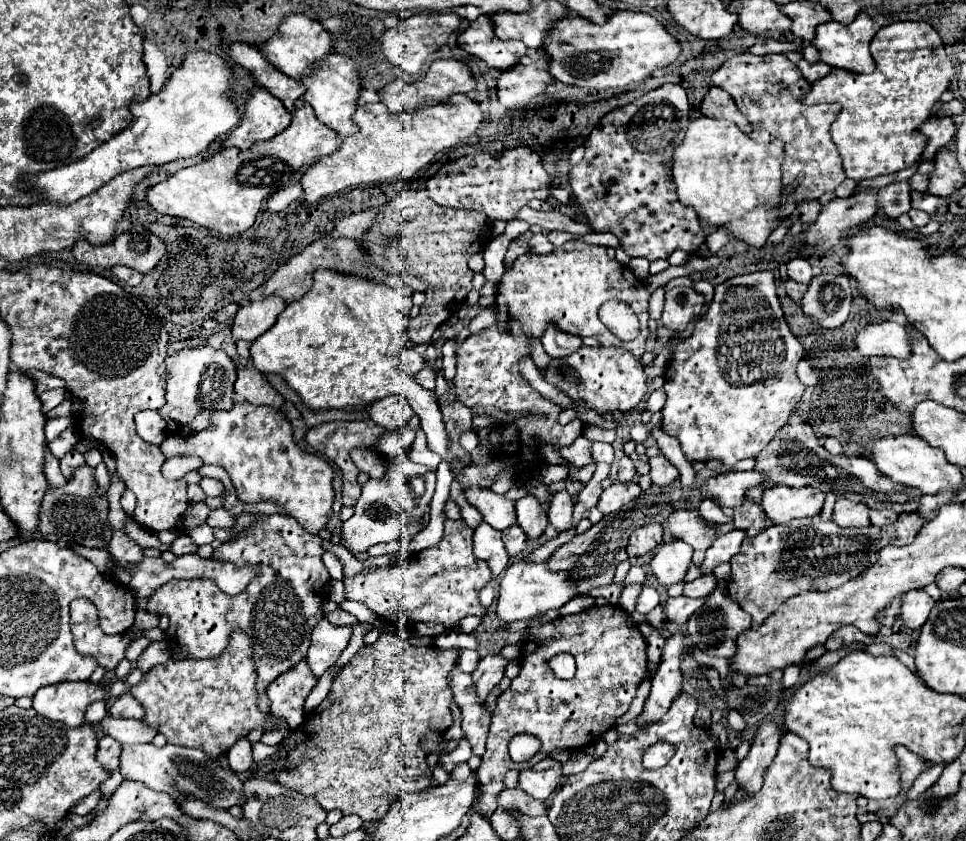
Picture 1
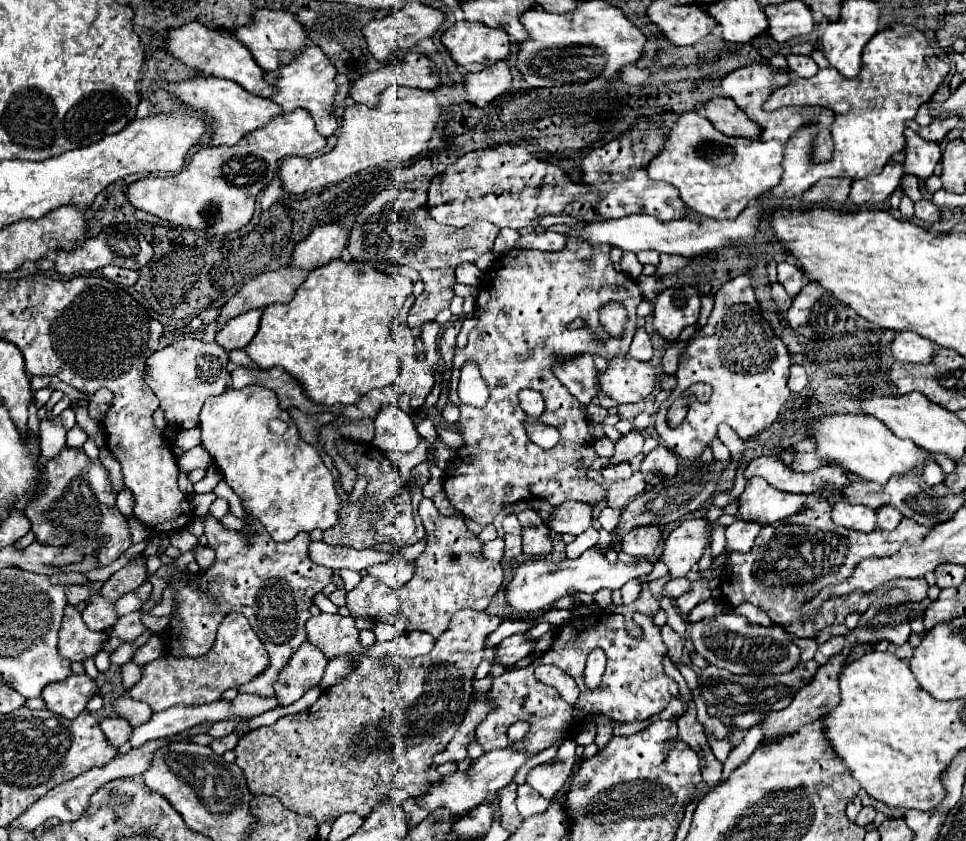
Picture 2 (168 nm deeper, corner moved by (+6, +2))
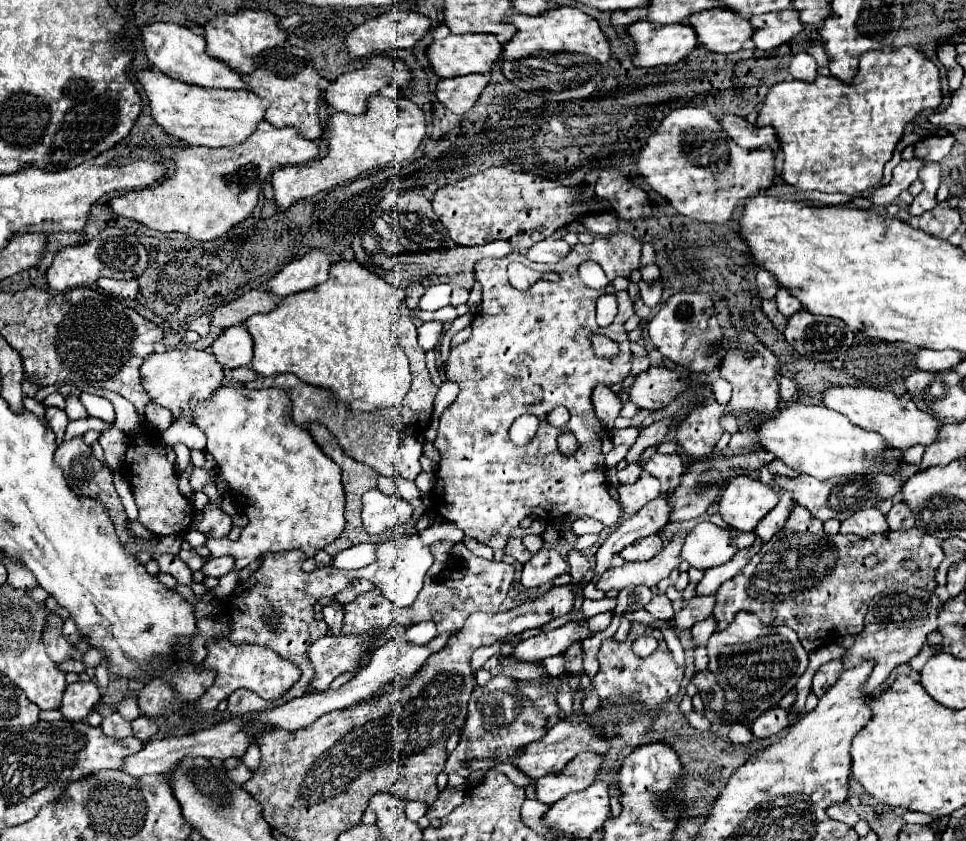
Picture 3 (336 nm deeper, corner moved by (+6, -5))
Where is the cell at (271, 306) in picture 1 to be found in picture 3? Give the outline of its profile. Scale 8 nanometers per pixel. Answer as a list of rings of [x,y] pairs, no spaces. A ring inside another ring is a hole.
[[[245,324],[227,328],[213,344],[211,352],[219,364],[225,368],[239,368],[249,366],[253,356],[253,340]]]

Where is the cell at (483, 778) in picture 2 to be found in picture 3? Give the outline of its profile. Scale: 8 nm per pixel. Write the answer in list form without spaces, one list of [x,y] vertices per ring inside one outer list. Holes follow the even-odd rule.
[[[561,720],[559,724],[555,724],[545,738],[541,738],[541,742],[531,742],[529,746],[525,746],[525,750],[521,750],[521,754],[515,754],[513,758],[509,758],[523,774],[527,774],[529,778],[541,778],[545,774],[557,772],[561,770],[573,756],[577,756],[581,750],[593,750],[593,752],[607,752],[609,744],[603,742],[601,736],[597,736],[593,732],[593,728],[587,722],[569,722],[569,720]]]

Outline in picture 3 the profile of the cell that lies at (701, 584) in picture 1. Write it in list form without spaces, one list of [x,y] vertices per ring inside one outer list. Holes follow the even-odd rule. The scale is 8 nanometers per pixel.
[[[653,596],[653,600],[645,606],[645,610],[649,610],[655,618],[671,620],[671,616],[673,616],[673,602],[667,596]]]

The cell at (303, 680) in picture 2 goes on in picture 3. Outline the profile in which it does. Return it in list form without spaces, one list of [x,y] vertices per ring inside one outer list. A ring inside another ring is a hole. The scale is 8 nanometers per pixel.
[[[323,636],[307,650],[307,658],[315,670],[307,692],[327,690],[343,672],[355,672],[363,650],[371,648],[375,636]]]

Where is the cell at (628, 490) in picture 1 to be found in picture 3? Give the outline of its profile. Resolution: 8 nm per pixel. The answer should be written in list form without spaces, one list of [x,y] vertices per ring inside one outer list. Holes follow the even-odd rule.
[[[643,472],[641,478],[631,484],[631,486],[619,486],[619,504],[621,510],[629,516],[637,514],[637,510],[641,510],[647,502],[651,502],[653,498],[657,498],[659,494],[659,482],[657,478],[653,478],[651,474]]]

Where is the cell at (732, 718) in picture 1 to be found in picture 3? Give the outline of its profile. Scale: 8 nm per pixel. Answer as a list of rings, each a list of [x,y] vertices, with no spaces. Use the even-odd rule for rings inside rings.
[[[783,708],[767,710],[765,714],[761,714],[761,718],[755,718],[751,722],[751,732],[755,738],[769,738],[783,732],[785,728],[789,728],[789,722],[787,722],[787,710]]]

